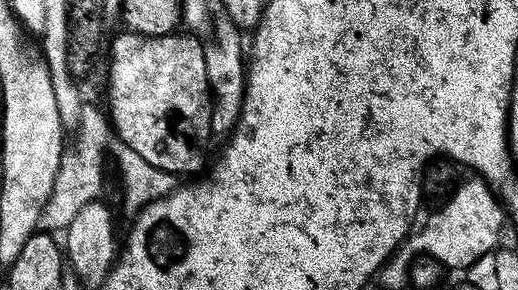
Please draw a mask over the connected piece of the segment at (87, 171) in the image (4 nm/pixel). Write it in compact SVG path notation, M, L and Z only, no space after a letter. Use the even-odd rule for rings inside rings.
M89 103L82 104L81 117L76 123L75 132L77 138L71 148L61 159L61 166L55 175L54 189L46 206L42 209L40 228L45 231L63 231L79 215L79 211L89 201L98 200L102 195L101 187L105 183L105 152L109 144L115 141L115 134L107 120L106 114L101 113L95 106Z

